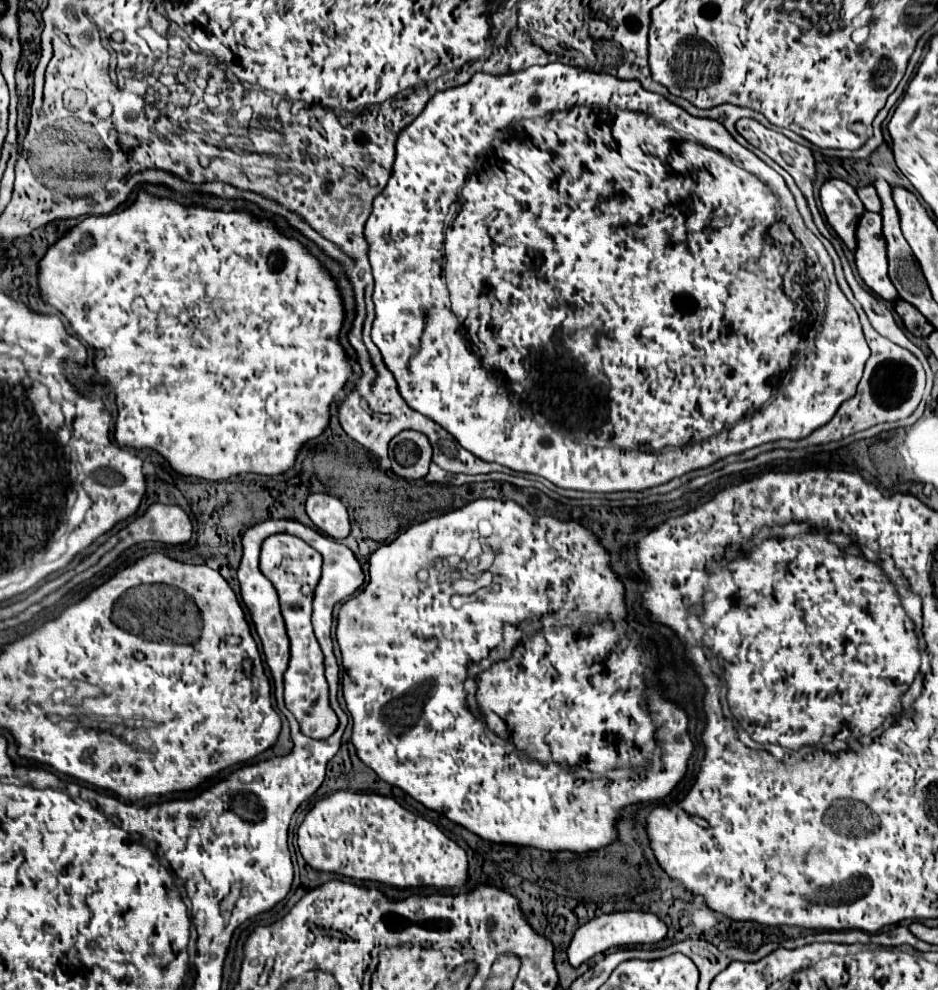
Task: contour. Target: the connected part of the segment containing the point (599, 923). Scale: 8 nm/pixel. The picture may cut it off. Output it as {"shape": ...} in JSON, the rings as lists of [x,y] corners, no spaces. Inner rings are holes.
{"shape":[[[621,911],[621,913],[611,913],[611,915],[601,915],[595,917],[591,921],[587,921],[585,925],[581,925],[571,943],[567,945],[567,959],[573,967],[579,967],[581,963],[585,963],[587,959],[605,953],[611,947],[619,947],[619,945],[645,945],[645,943],[657,943],[667,935],[667,927],[665,923],[655,917],[653,913],[643,913],[643,911]]]}

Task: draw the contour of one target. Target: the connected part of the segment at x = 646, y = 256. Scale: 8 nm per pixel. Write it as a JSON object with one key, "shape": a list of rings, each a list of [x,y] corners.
{"shape":[[[551,63],[545,67],[529,67],[529,69],[523,69],[517,73],[507,73],[507,75],[477,73],[471,77],[469,83],[459,85],[455,89],[447,89],[447,91],[431,97],[429,103],[425,105],[425,109],[421,111],[421,115],[407,129],[403,129],[397,139],[397,159],[395,159],[393,175],[385,187],[385,191],[375,197],[373,213],[365,225],[365,237],[369,243],[367,257],[369,257],[369,263],[373,269],[373,277],[375,277],[375,291],[373,291],[375,321],[373,321],[373,329],[371,329],[371,339],[379,347],[387,369],[393,373],[393,377],[397,381],[397,389],[399,389],[401,397],[405,399],[405,403],[411,409],[415,409],[421,415],[439,423],[443,429],[447,429],[459,441],[459,445],[463,449],[467,449],[475,457],[489,461],[489,463],[505,465],[519,473],[533,473],[533,475],[545,477],[547,481],[551,481],[553,485],[563,487],[563,489],[593,491],[593,493],[643,491],[643,489],[667,483],[673,477],[681,477],[693,469],[709,467],[711,463],[715,463],[727,455],[743,453],[751,447],[757,447],[757,445],[763,445],[769,441],[803,439],[809,433],[813,433],[815,429],[829,423],[833,419],[833,415],[837,413],[837,409],[841,407],[841,403],[855,395],[855,389],[863,375],[865,361],[869,359],[869,345],[863,337],[859,315],[847,297],[841,293],[836,277],[831,277],[831,281],[825,281],[825,271],[819,265],[817,253],[793,235],[791,223],[787,221],[787,213],[783,213],[783,209],[779,209],[779,201],[775,201],[775,197],[779,193],[779,185],[781,185],[779,179],[781,177],[761,161],[755,153],[751,153],[749,149],[739,145],[727,133],[727,129],[723,129],[723,125],[719,125],[719,121],[691,117],[685,109],[673,105],[663,95],[645,91],[639,85],[639,81],[623,81],[613,75],[593,73],[593,71],[587,71],[581,67],[567,67],[563,63]]]}

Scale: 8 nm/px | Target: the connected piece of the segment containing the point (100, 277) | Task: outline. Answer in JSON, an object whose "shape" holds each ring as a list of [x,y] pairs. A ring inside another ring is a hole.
{"shape":[[[139,193],[137,201],[125,211],[87,217],[81,225],[67,231],[65,237],[61,237],[39,263],[39,285],[43,299],[67,317],[81,341],[95,349],[93,361],[97,367],[97,377],[105,379],[115,389],[119,405],[119,421],[115,425],[117,443],[135,449],[155,449],[181,475],[221,481],[237,473],[279,475],[287,471],[293,467],[295,455],[303,443],[321,435],[329,425],[329,405],[351,375],[345,351],[337,339],[345,313],[335,281],[299,241],[287,239],[277,227],[273,227],[273,223],[257,221],[247,211],[223,213],[205,207],[185,209],[177,201]]]}

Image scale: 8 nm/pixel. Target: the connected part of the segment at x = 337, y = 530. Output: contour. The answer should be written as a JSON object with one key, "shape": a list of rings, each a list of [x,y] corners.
{"shape":[[[311,493],[305,503],[305,511],[313,525],[327,533],[333,539],[345,539],[349,535],[349,515],[345,505],[327,495],[327,493]]]}

